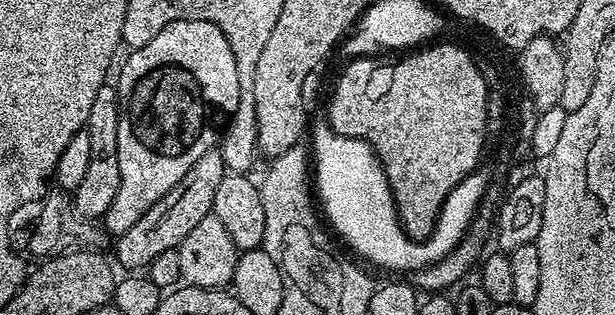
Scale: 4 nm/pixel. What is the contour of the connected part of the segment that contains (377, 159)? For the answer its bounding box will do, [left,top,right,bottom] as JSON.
[313,97,493,272]

